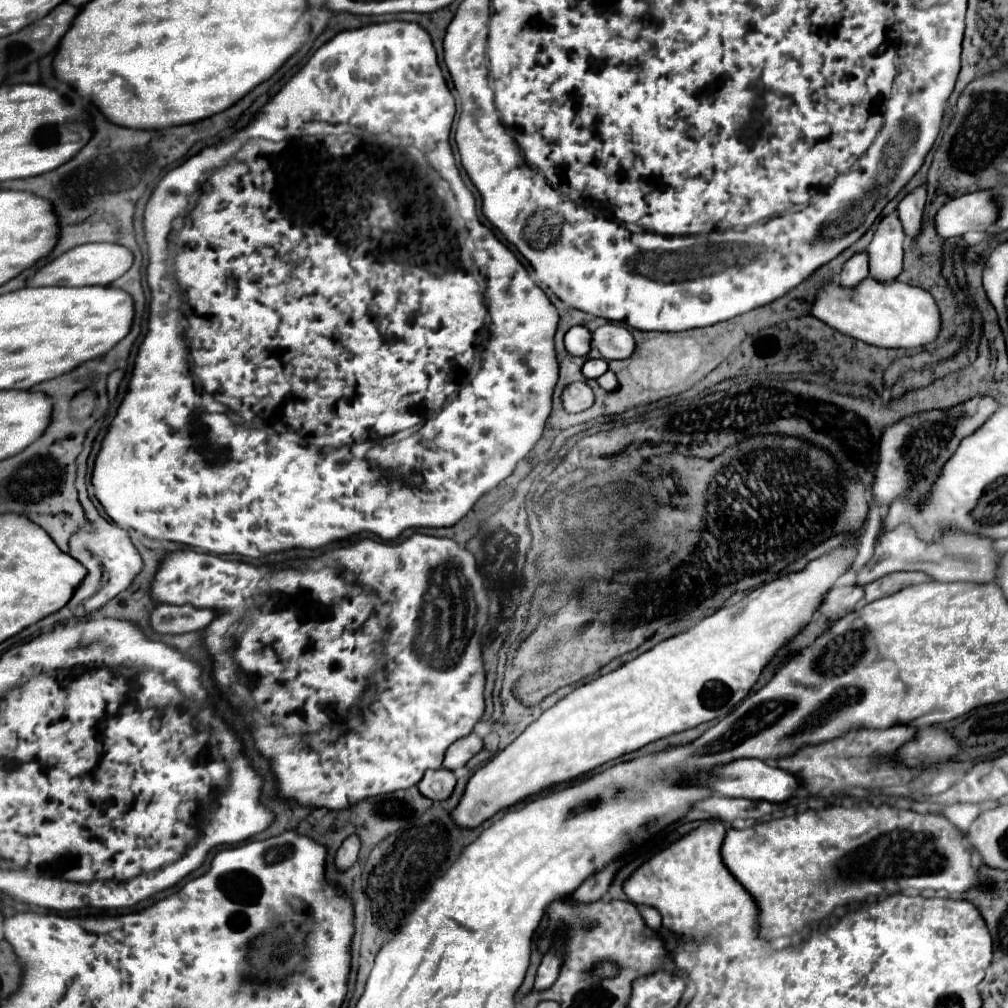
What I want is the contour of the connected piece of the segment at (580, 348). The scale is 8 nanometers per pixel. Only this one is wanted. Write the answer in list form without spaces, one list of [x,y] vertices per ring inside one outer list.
[[[572,327],[564,337],[566,351],[574,357],[586,357],[590,351],[590,343],[592,343],[592,335],[586,327]]]

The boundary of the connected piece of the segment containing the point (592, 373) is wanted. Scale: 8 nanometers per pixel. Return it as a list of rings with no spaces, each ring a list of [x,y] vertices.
[[[588,359],[582,367],[582,373],[586,379],[598,379],[608,371],[608,363],[604,359]]]

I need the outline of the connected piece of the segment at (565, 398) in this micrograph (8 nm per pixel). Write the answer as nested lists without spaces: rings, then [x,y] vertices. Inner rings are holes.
[[[570,383],[562,391],[562,405],[568,413],[580,413],[594,403],[592,389],[586,383]]]

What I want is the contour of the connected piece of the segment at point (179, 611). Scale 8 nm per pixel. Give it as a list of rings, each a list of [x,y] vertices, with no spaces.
[[[160,605],[152,613],[150,625],[156,633],[188,633],[204,629],[214,619],[214,609],[196,609],[192,605]]]

